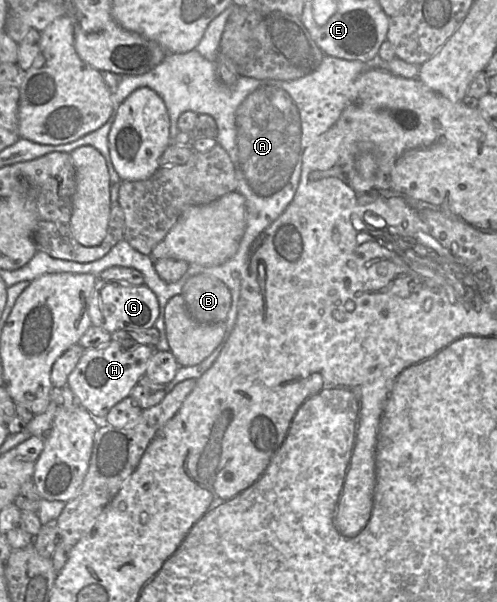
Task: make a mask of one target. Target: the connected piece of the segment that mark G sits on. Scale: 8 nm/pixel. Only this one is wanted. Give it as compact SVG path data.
M99 279L90 296L88 313L93 327L102 328L112 334L154 328L160 315L160 306L155 293L146 285L133 286L127 282Z

